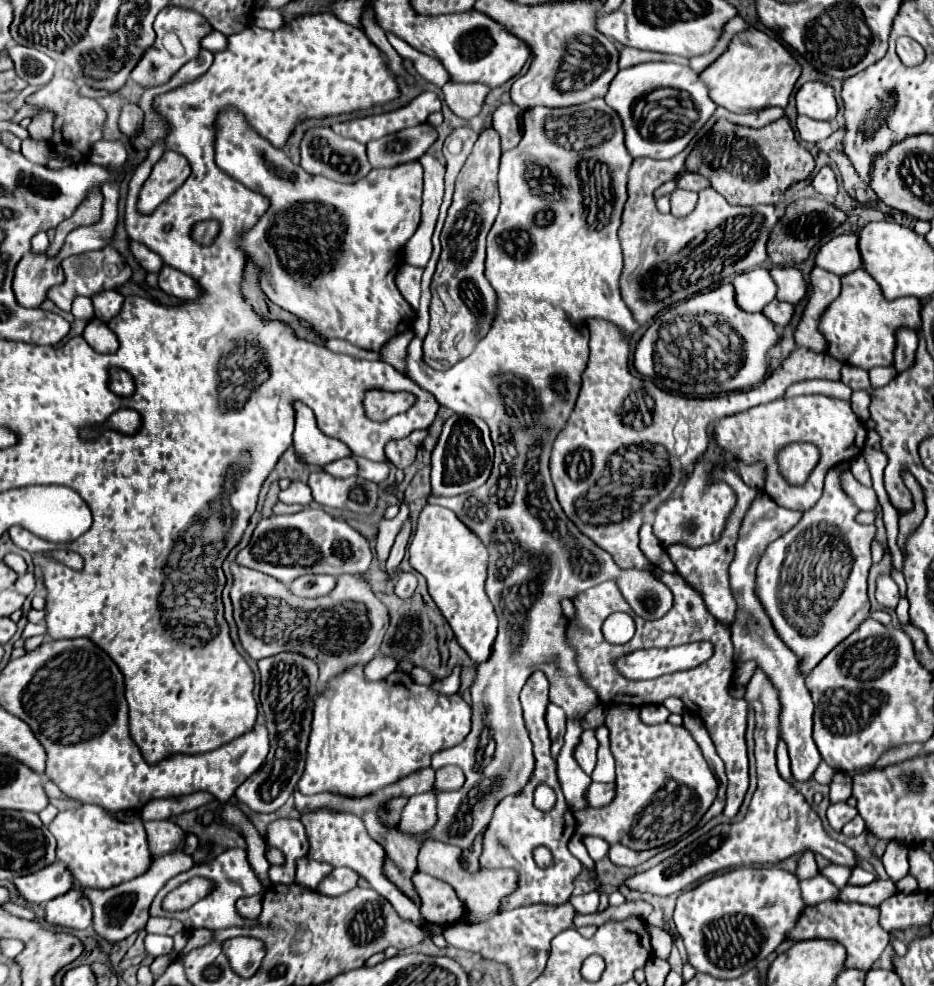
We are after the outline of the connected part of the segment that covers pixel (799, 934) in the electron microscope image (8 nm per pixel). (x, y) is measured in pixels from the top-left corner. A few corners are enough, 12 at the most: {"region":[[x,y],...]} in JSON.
{"region":[[806,906],[786,940],[836,940],[844,968],[870,970],[888,946],[878,908]]}

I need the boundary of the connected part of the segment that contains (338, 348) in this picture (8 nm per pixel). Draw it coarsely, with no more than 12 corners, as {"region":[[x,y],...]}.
{"region":[[326,340],[326,348],[366,360],[380,360],[380,352],[356,348],[344,340]]}

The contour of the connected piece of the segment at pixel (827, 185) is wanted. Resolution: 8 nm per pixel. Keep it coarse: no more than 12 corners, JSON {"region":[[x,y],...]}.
{"region":[[822,168],[812,186],[826,198],[836,196],[838,182],[832,168]]}

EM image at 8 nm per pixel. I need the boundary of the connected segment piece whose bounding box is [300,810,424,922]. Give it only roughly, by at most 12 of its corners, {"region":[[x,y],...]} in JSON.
{"region":[[354,814],[302,816],[310,858],[346,866],[422,922],[418,904],[384,874],[386,850]]}

